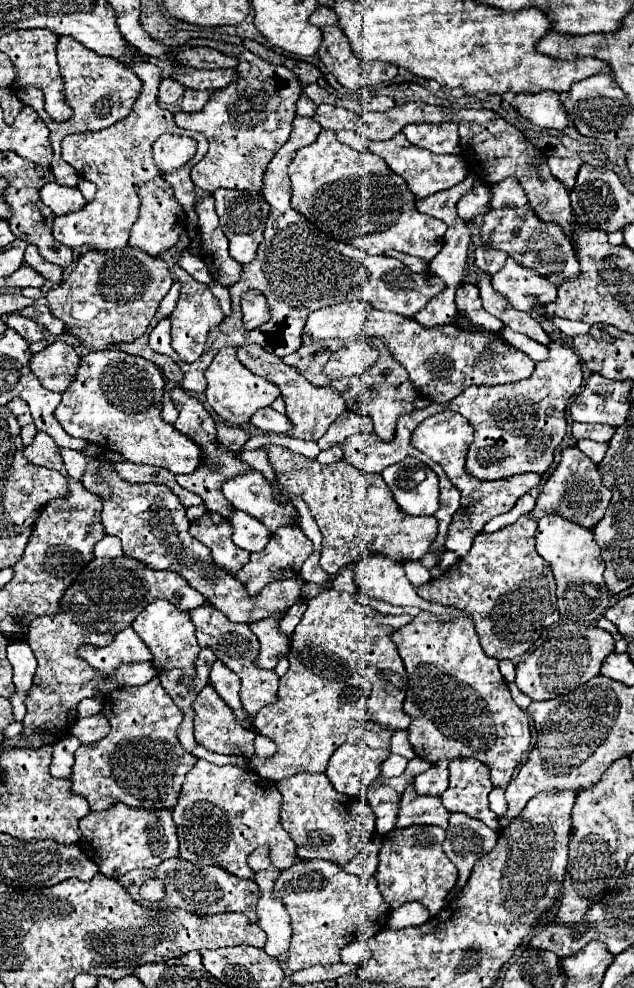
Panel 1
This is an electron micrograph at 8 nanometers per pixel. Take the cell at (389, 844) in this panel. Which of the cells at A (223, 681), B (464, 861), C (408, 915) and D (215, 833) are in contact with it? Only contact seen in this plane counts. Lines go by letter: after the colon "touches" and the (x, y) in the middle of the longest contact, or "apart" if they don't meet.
A: apart
B: touches (452, 862)
C: touches (416, 902)
D: apart

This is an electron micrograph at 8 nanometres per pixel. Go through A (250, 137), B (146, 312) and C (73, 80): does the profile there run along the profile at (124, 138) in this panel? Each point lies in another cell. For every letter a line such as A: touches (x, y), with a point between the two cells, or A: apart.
A: touches (207, 146)
B: touches (109, 250)
C: touches (101, 128)

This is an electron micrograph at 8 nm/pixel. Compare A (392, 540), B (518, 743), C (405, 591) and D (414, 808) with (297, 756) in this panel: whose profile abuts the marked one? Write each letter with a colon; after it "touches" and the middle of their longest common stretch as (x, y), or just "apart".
A: touches (342, 567)
B: touches (404, 668)
C: touches (353, 577)
D: apart

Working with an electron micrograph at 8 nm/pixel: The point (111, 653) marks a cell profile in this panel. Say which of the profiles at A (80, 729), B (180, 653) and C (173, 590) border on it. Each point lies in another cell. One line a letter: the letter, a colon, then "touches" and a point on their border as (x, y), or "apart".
A: apart
B: touches (142, 642)
C: touches (103, 646)

